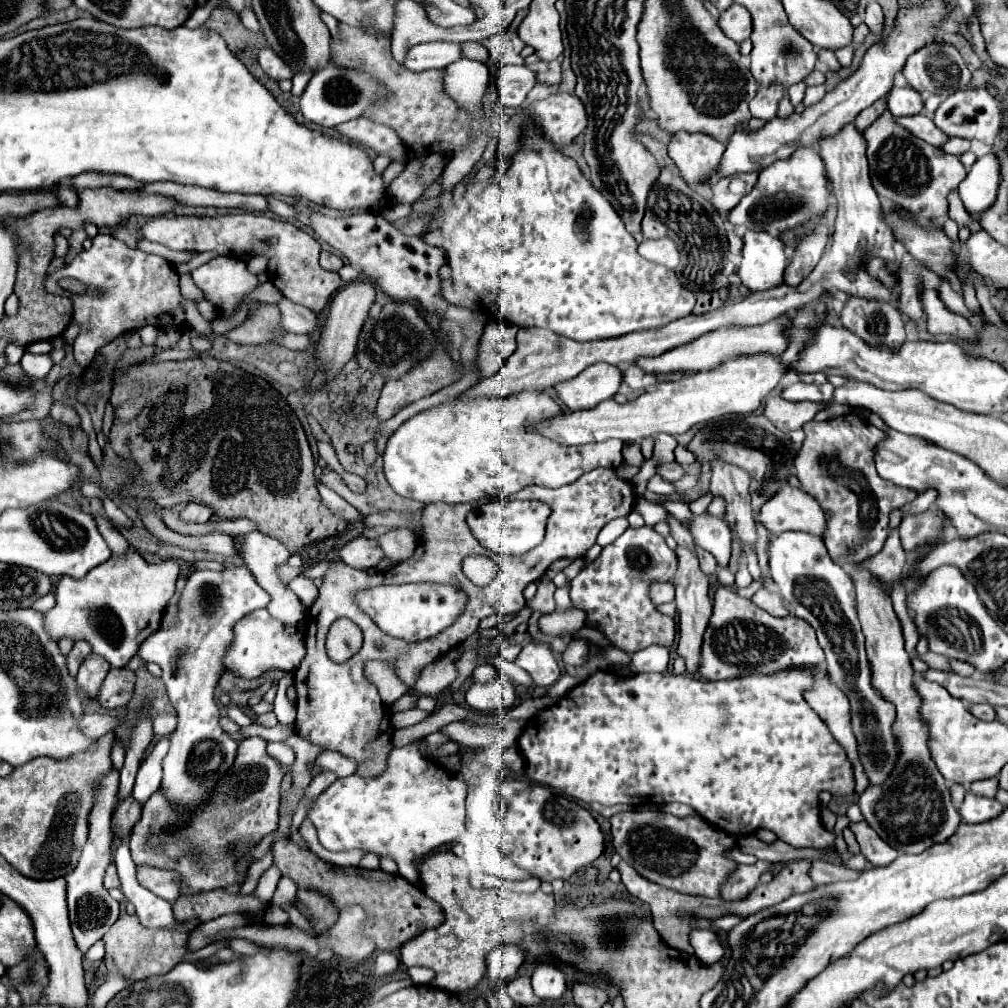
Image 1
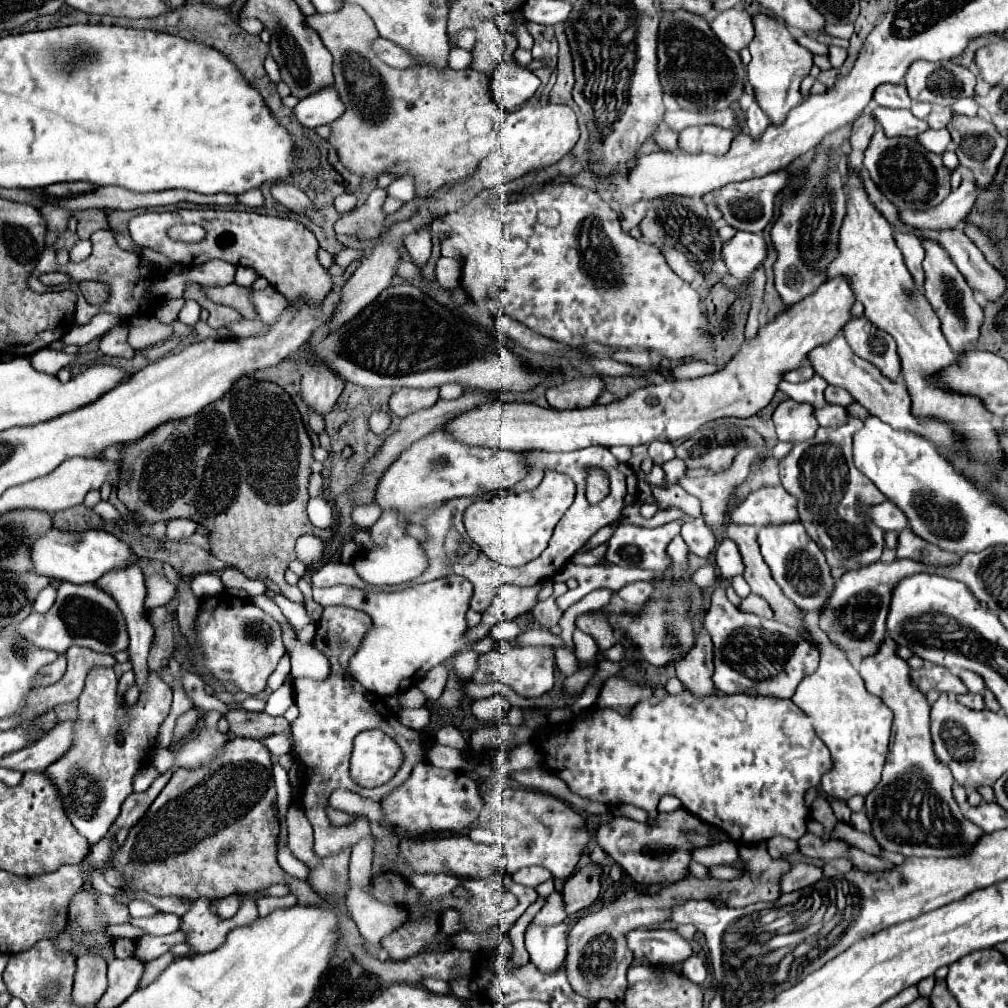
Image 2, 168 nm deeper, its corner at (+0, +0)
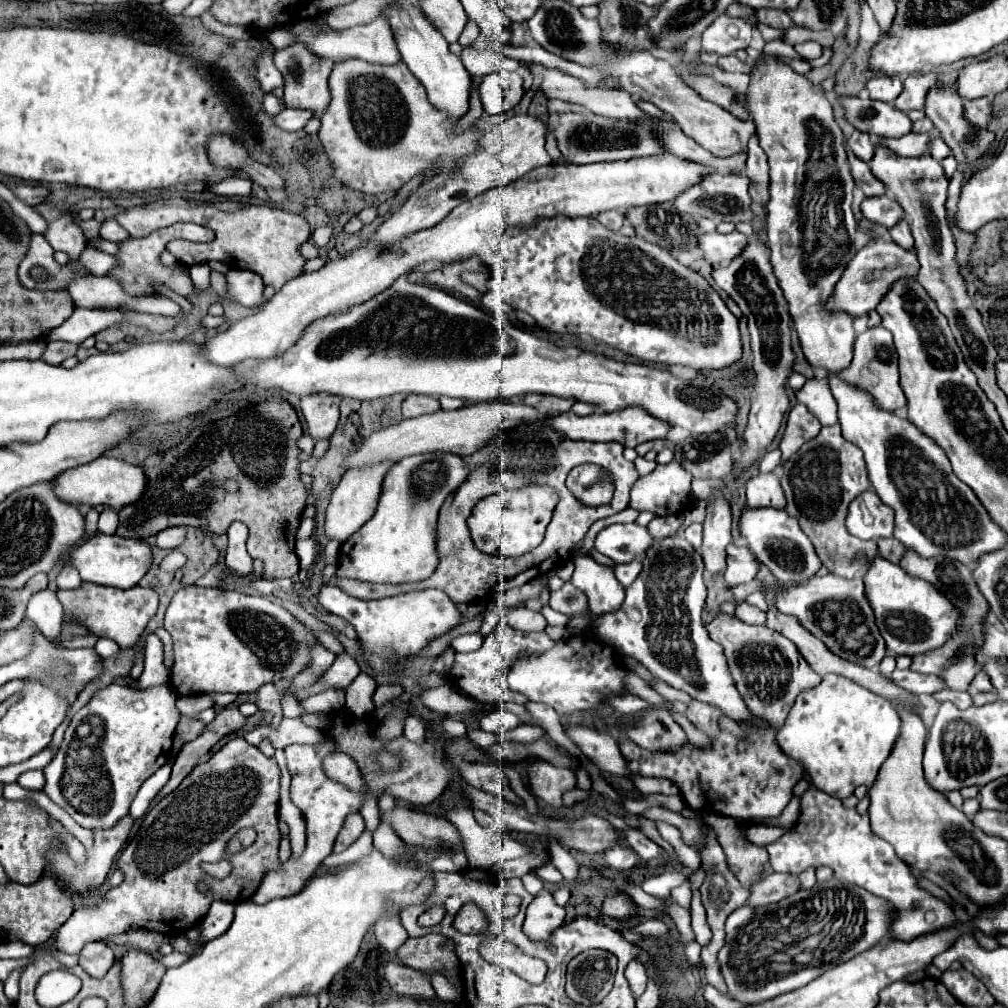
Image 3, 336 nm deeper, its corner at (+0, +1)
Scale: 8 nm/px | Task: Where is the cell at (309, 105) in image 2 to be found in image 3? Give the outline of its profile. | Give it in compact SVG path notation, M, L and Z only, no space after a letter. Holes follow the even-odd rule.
M285 107L279 115L275 115L275 123L287 131L299 131L307 125L311 117L319 117L319 113L311 113L307 109L289 109Z

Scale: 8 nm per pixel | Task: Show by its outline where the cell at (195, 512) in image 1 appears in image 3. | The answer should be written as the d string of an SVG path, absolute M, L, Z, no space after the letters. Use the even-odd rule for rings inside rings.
M171 527L157 533L157 547L161 549L177 549L185 541L185 527Z

